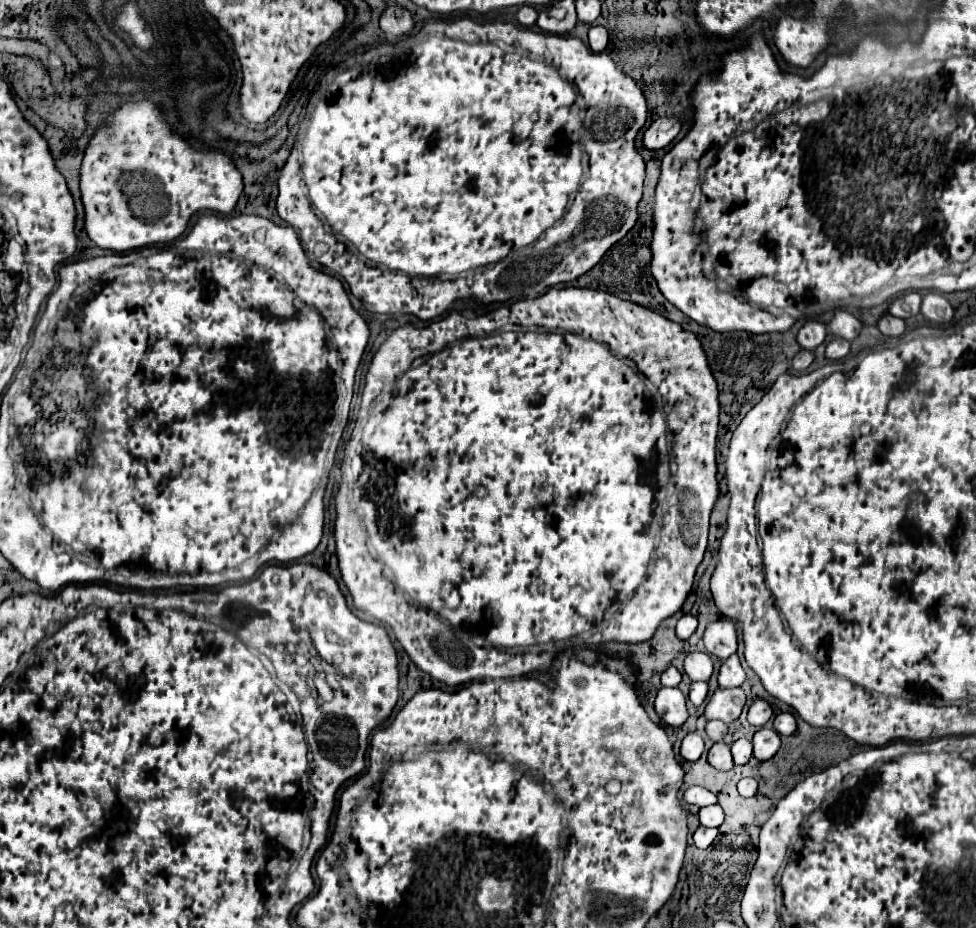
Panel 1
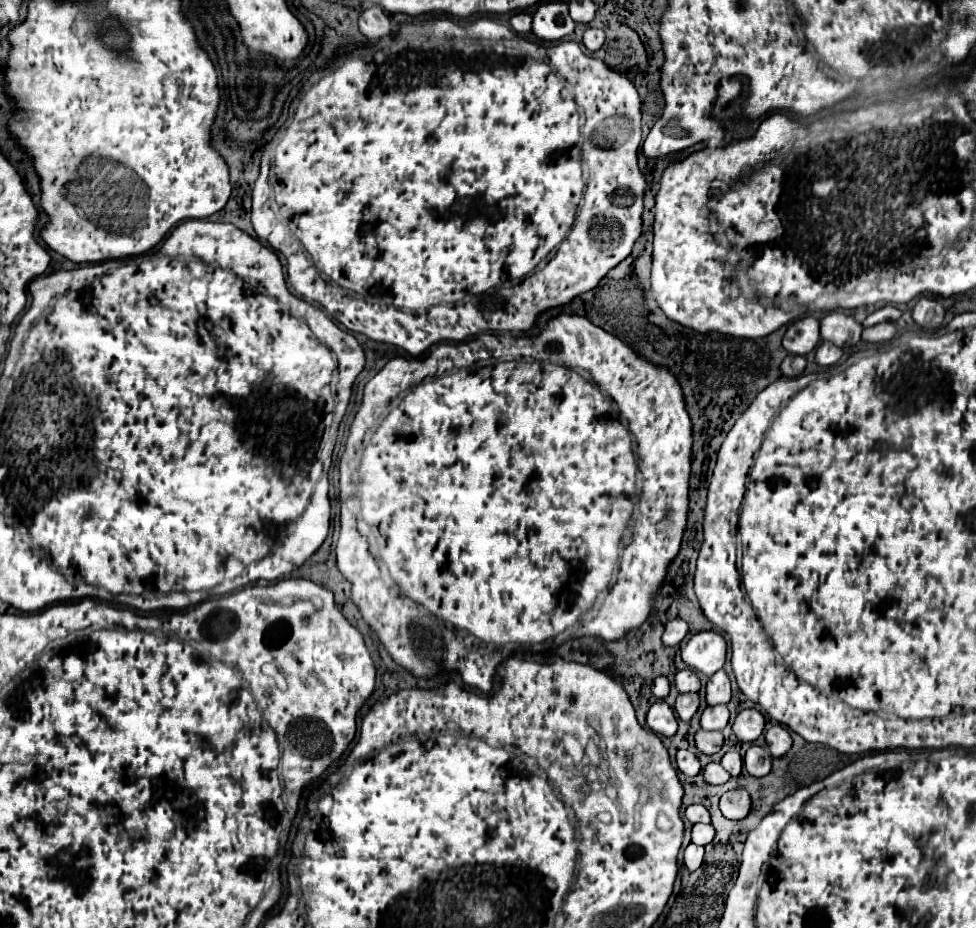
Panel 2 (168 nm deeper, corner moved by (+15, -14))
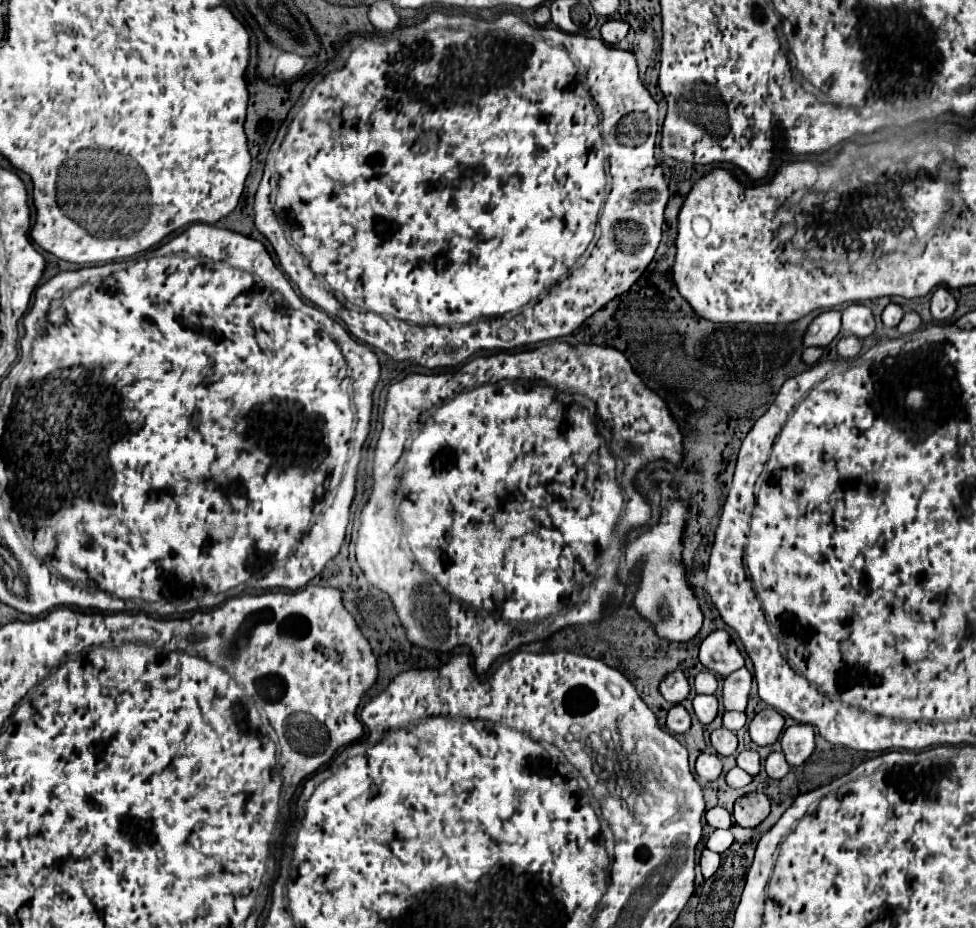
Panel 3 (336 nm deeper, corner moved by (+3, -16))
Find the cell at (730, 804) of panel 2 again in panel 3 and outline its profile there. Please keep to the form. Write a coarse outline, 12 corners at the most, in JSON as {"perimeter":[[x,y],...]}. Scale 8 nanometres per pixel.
{"perimeter":[[762,792],[740,796],[734,820],[758,826],[770,814],[770,800]]}

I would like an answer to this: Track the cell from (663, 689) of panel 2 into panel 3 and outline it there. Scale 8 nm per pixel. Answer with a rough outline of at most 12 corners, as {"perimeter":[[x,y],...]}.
{"perimeter":[[680,670],[660,682],[668,702],[678,704],[688,696],[686,676]]}

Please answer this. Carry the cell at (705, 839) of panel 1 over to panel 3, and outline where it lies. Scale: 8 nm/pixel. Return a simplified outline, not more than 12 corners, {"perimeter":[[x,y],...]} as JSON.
{"perimeter":[[704,848],[700,856],[704,878],[720,866],[720,854]]}

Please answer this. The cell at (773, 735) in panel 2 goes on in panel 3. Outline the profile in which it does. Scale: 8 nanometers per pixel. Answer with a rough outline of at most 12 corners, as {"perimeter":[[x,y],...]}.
{"perimeter":[[796,724],[782,732],[782,752],[800,766],[814,750],[814,728]]}

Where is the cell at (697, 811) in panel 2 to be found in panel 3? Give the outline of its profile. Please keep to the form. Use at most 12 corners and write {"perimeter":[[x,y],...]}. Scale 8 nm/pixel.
{"perimeter":[[720,806],[706,810],[712,828],[730,828],[730,812]]}

